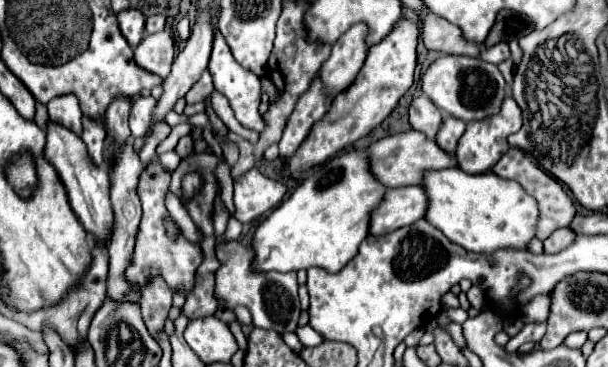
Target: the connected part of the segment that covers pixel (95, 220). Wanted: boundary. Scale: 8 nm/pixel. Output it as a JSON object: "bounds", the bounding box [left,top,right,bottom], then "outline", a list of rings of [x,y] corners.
{"bounds":[45,121,115,247],"outline":[[[47,121],[47,141],[45,141],[45,159],[55,167],[67,197],[69,205],[73,207],[73,213],[85,227],[85,231],[93,237],[93,241],[101,247],[107,247],[111,241],[111,235],[115,231],[115,215],[109,201],[109,175],[103,167],[95,165],[93,159],[89,159],[89,153],[85,151],[85,143],[79,135],[69,131],[63,125],[57,125],[55,121]]]}

